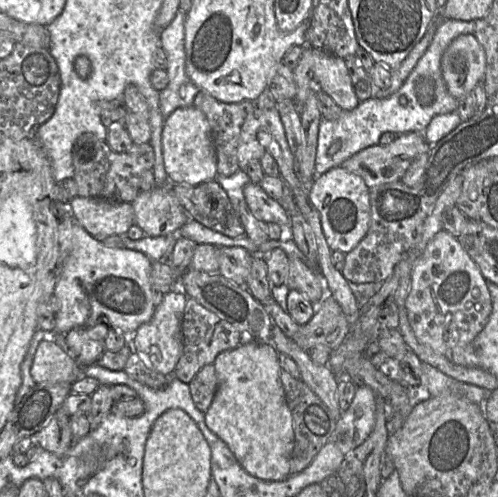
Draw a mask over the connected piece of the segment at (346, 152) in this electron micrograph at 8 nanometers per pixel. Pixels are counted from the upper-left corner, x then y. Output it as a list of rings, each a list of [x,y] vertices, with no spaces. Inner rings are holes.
[[[453,19],[442,20],[438,23],[434,37],[425,53],[418,60],[409,76],[395,93],[384,99],[370,97],[367,100],[360,101],[358,106],[353,110],[343,111],[338,120],[331,121],[322,118],[318,132],[315,175],[324,174],[328,170],[340,166],[345,160],[359,151],[373,145],[378,145],[381,135],[385,132],[393,132],[398,135],[407,132],[423,133],[425,140],[430,145],[433,145],[449,132],[454,130],[462,122],[462,120],[457,112],[458,99],[449,93],[442,76],[441,57],[446,48],[456,37],[462,34],[473,34],[474,30],[475,21],[461,21]],[[402,95],[407,98],[407,104],[404,106],[399,103],[399,98]]]

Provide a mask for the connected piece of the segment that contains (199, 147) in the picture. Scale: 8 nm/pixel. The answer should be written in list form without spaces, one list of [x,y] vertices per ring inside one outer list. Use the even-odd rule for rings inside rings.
[[[194,105],[174,110],[164,122],[162,155],[169,181],[196,186],[216,179],[217,158],[210,124],[205,114]]]

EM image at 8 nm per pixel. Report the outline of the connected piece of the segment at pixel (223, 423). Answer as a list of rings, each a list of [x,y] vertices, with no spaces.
[[[256,339],[242,342],[236,348],[225,350],[214,361],[218,388],[205,414],[208,428],[221,438],[241,466],[252,476],[270,481],[290,476],[290,459],[294,448],[294,428],[284,388],[280,379],[279,353],[271,342]]]

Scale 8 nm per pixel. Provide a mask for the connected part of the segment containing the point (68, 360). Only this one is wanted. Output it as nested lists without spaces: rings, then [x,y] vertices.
[[[43,339],[37,347],[30,373],[36,383],[73,384],[83,375],[83,369],[55,340]]]

